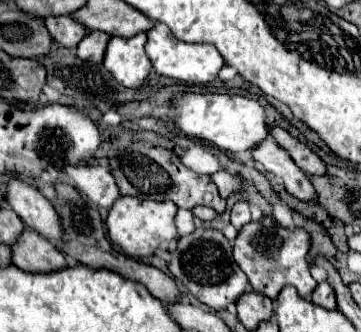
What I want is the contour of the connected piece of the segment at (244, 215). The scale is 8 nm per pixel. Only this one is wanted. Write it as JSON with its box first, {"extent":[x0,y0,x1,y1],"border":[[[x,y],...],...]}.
{"extent":[232,201,250,231],"border":[[[240,201],[232,207],[232,225],[236,227],[236,231],[240,231],[244,223],[250,223],[250,209],[248,209],[248,203]]]}

